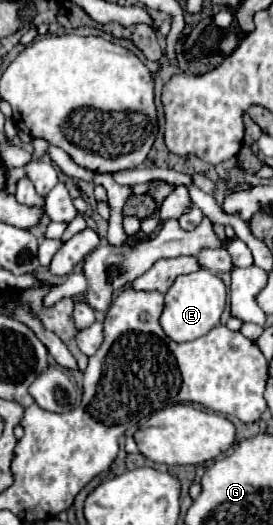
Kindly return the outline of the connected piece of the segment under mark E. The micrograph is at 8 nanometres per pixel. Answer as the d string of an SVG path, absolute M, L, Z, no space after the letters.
M198 269L194 273L180 275L174 281L174 285L168 289L164 299L166 299L166 305L164 305L164 313L160 317L160 325L162 325L164 333L178 343L194 341L194 339L206 335L212 327L220 325L220 315L222 315L224 303L226 303L226 287L216 273Z

